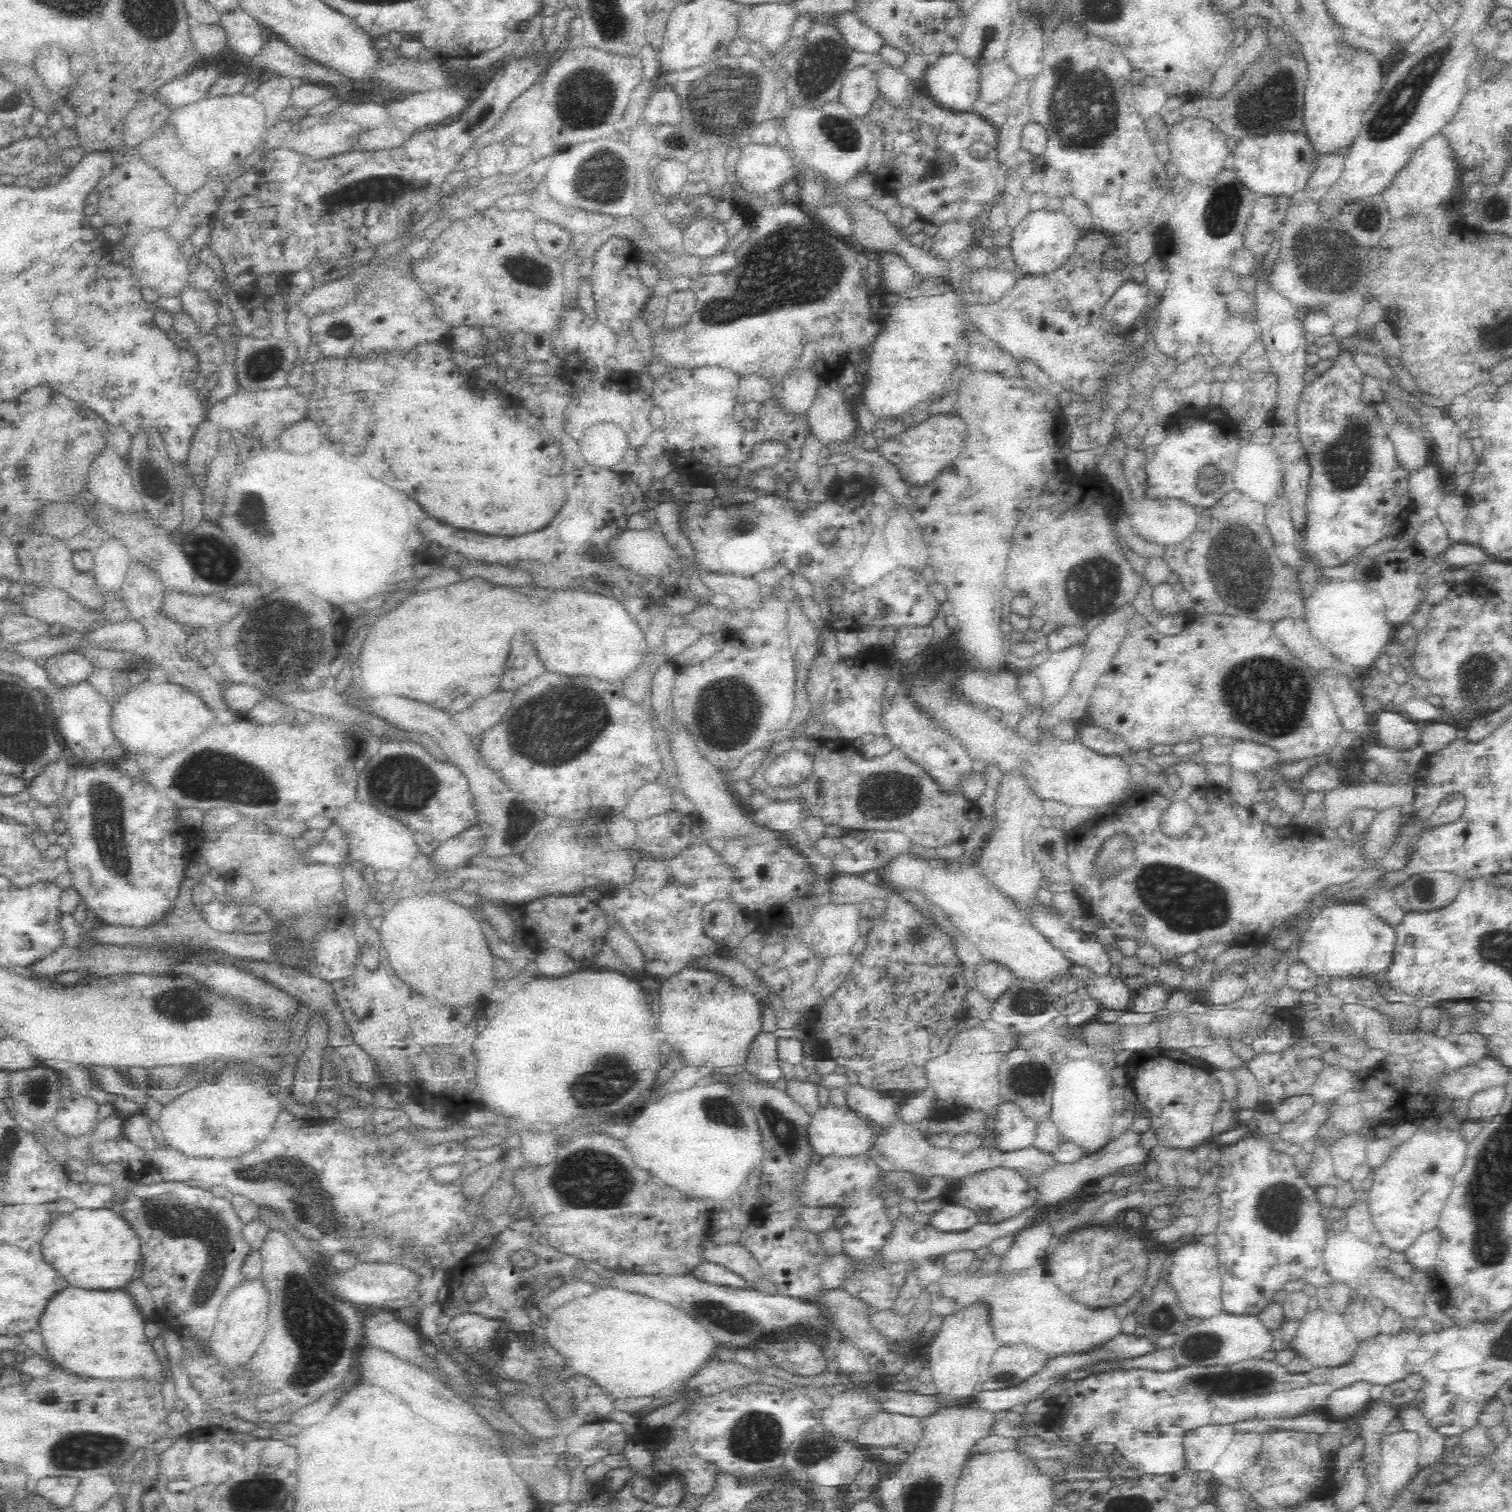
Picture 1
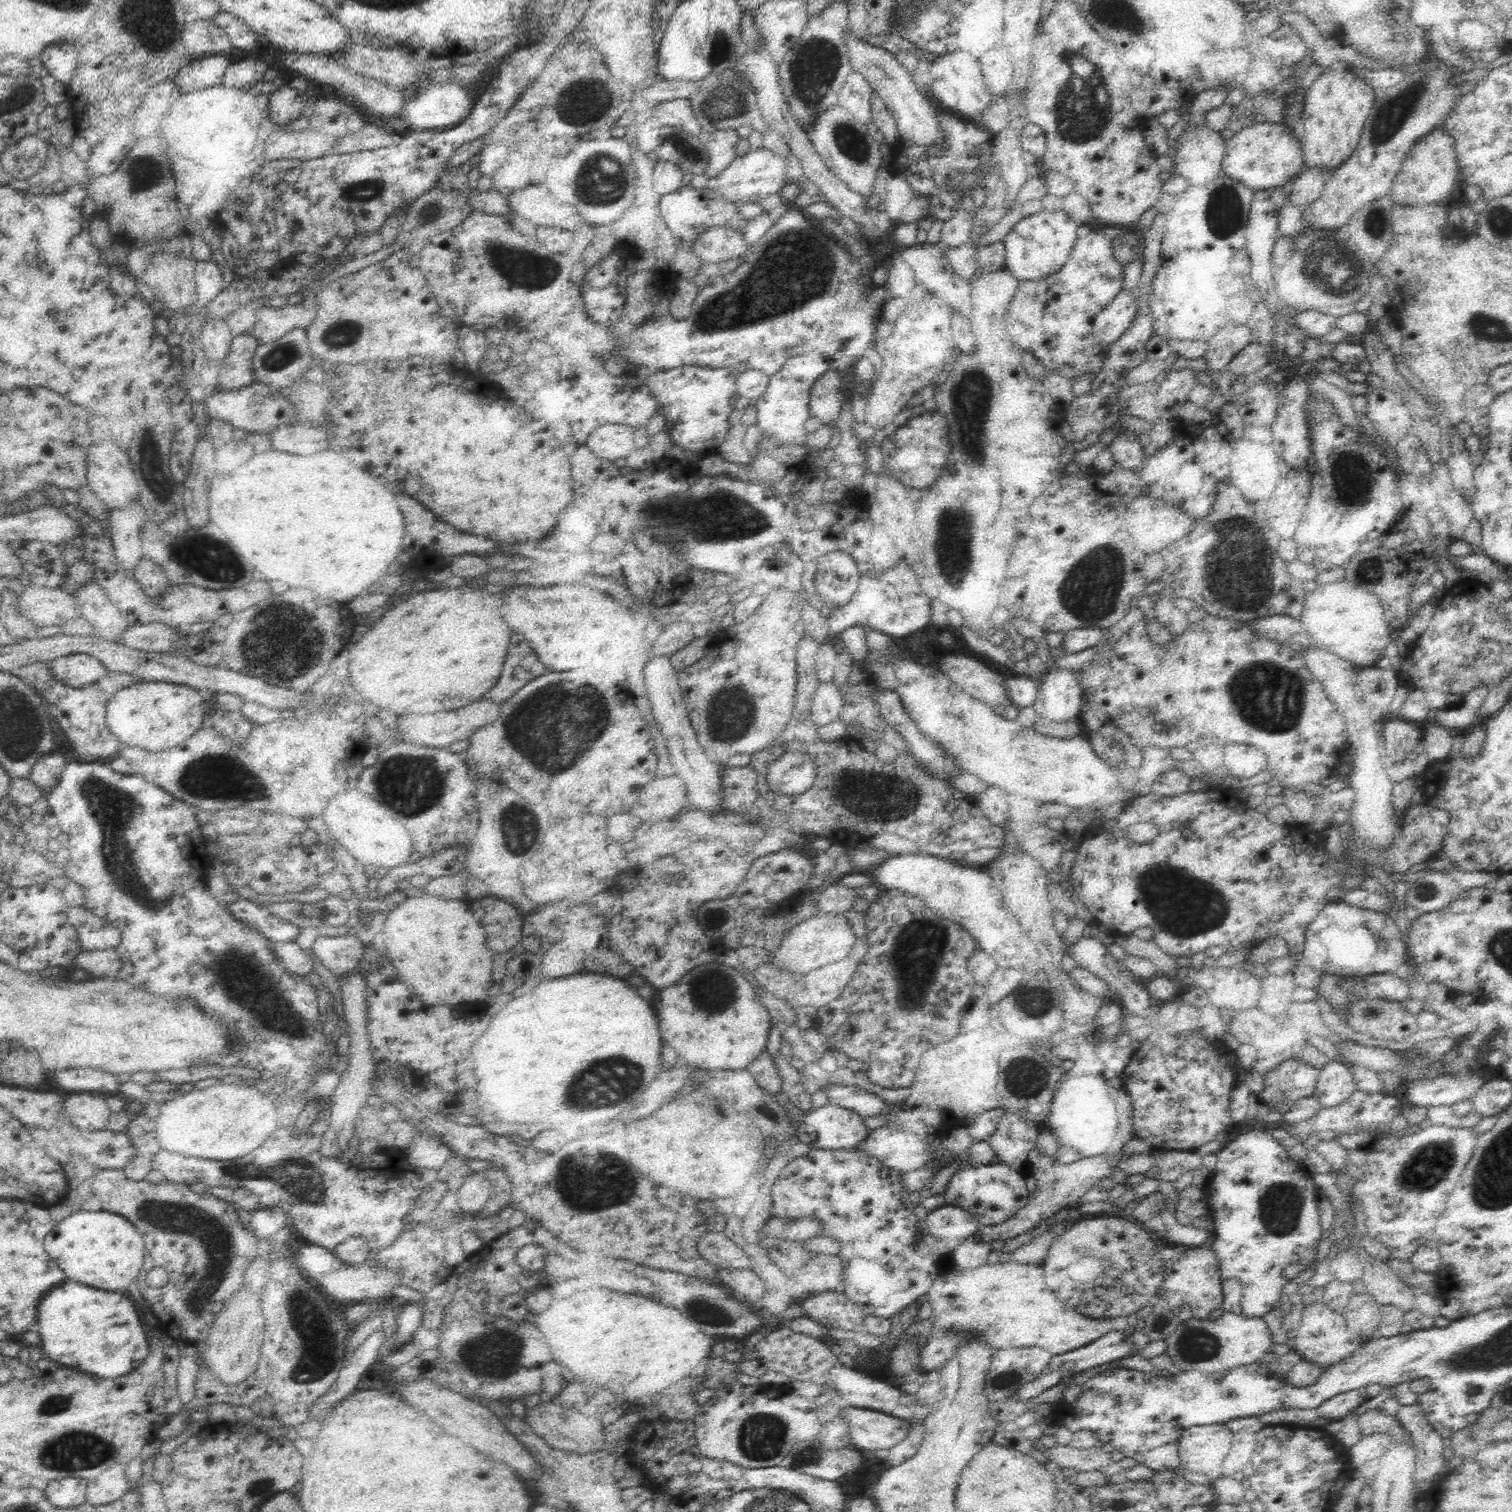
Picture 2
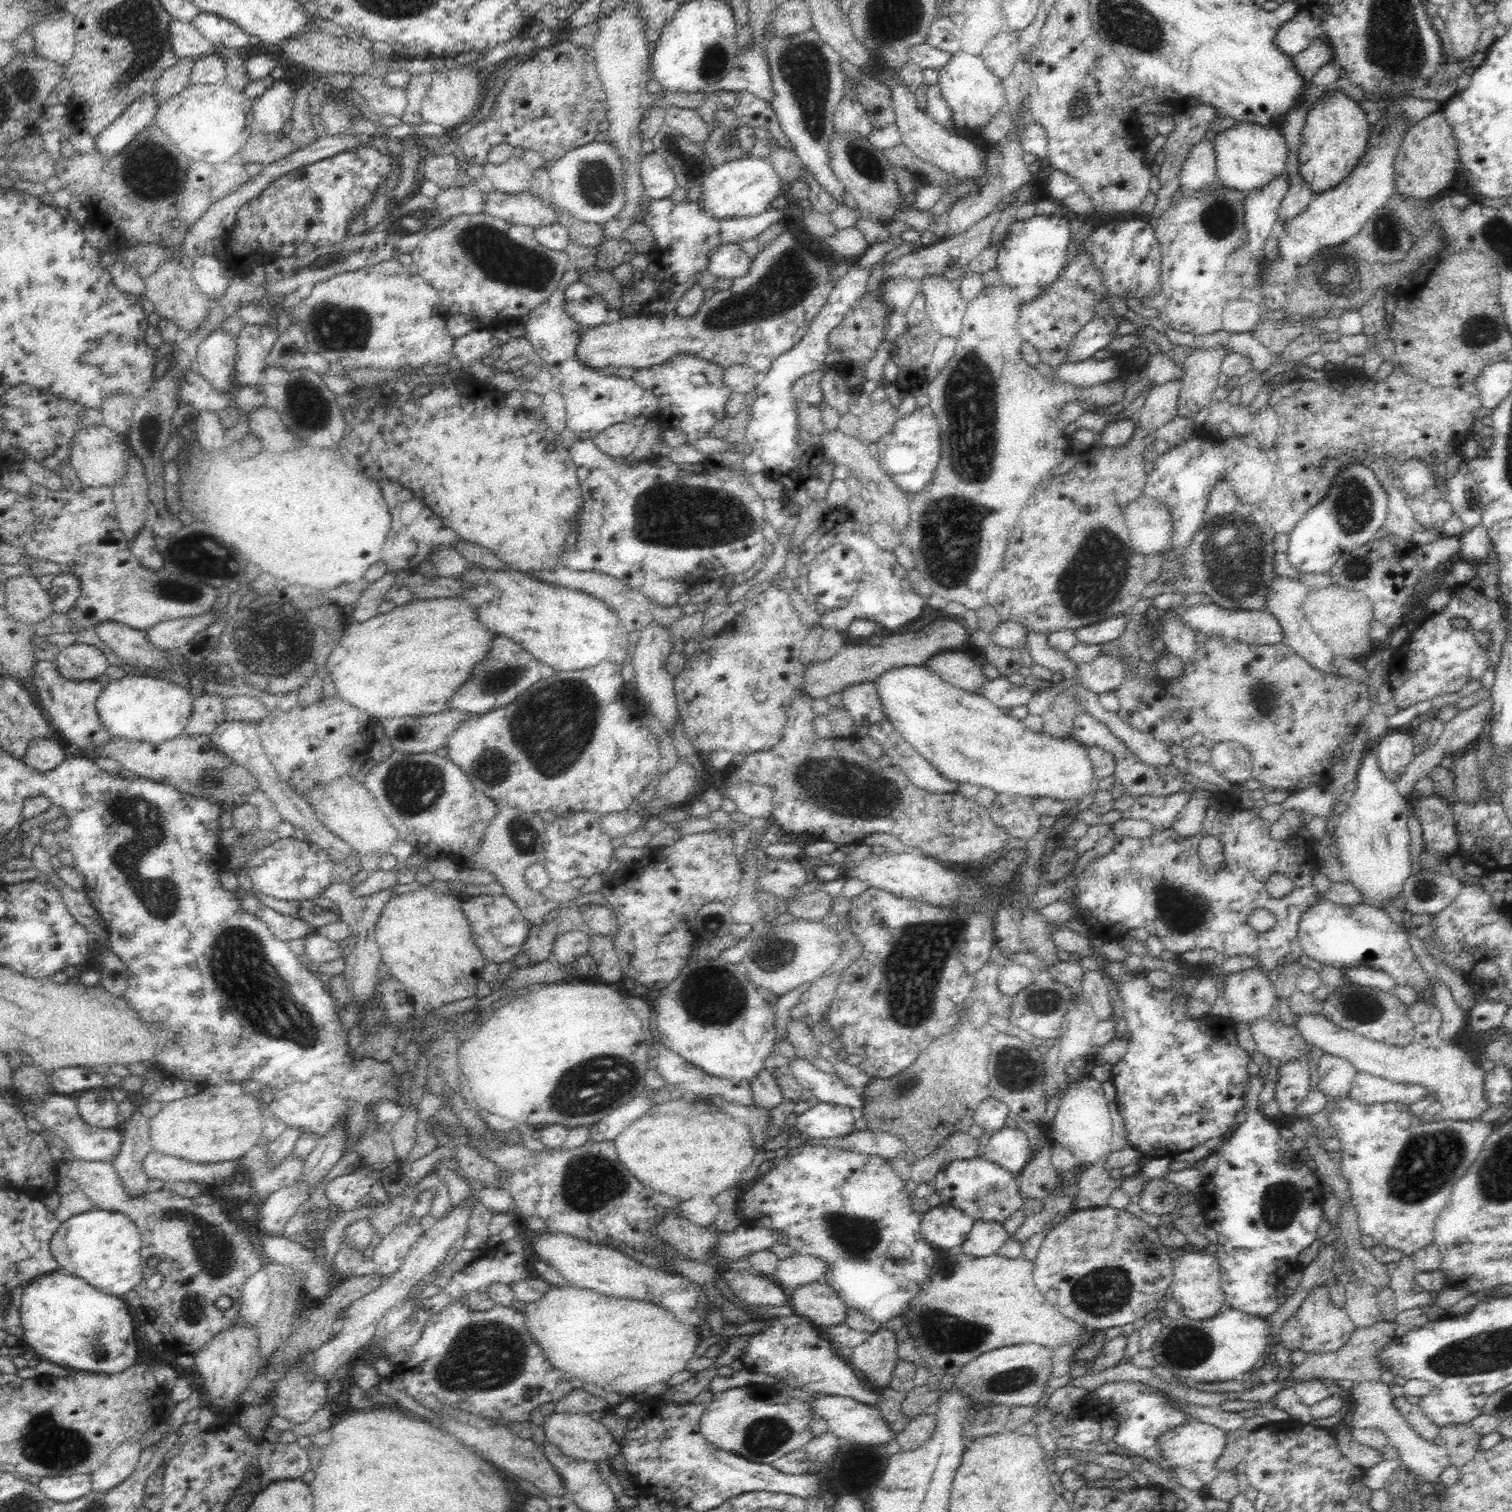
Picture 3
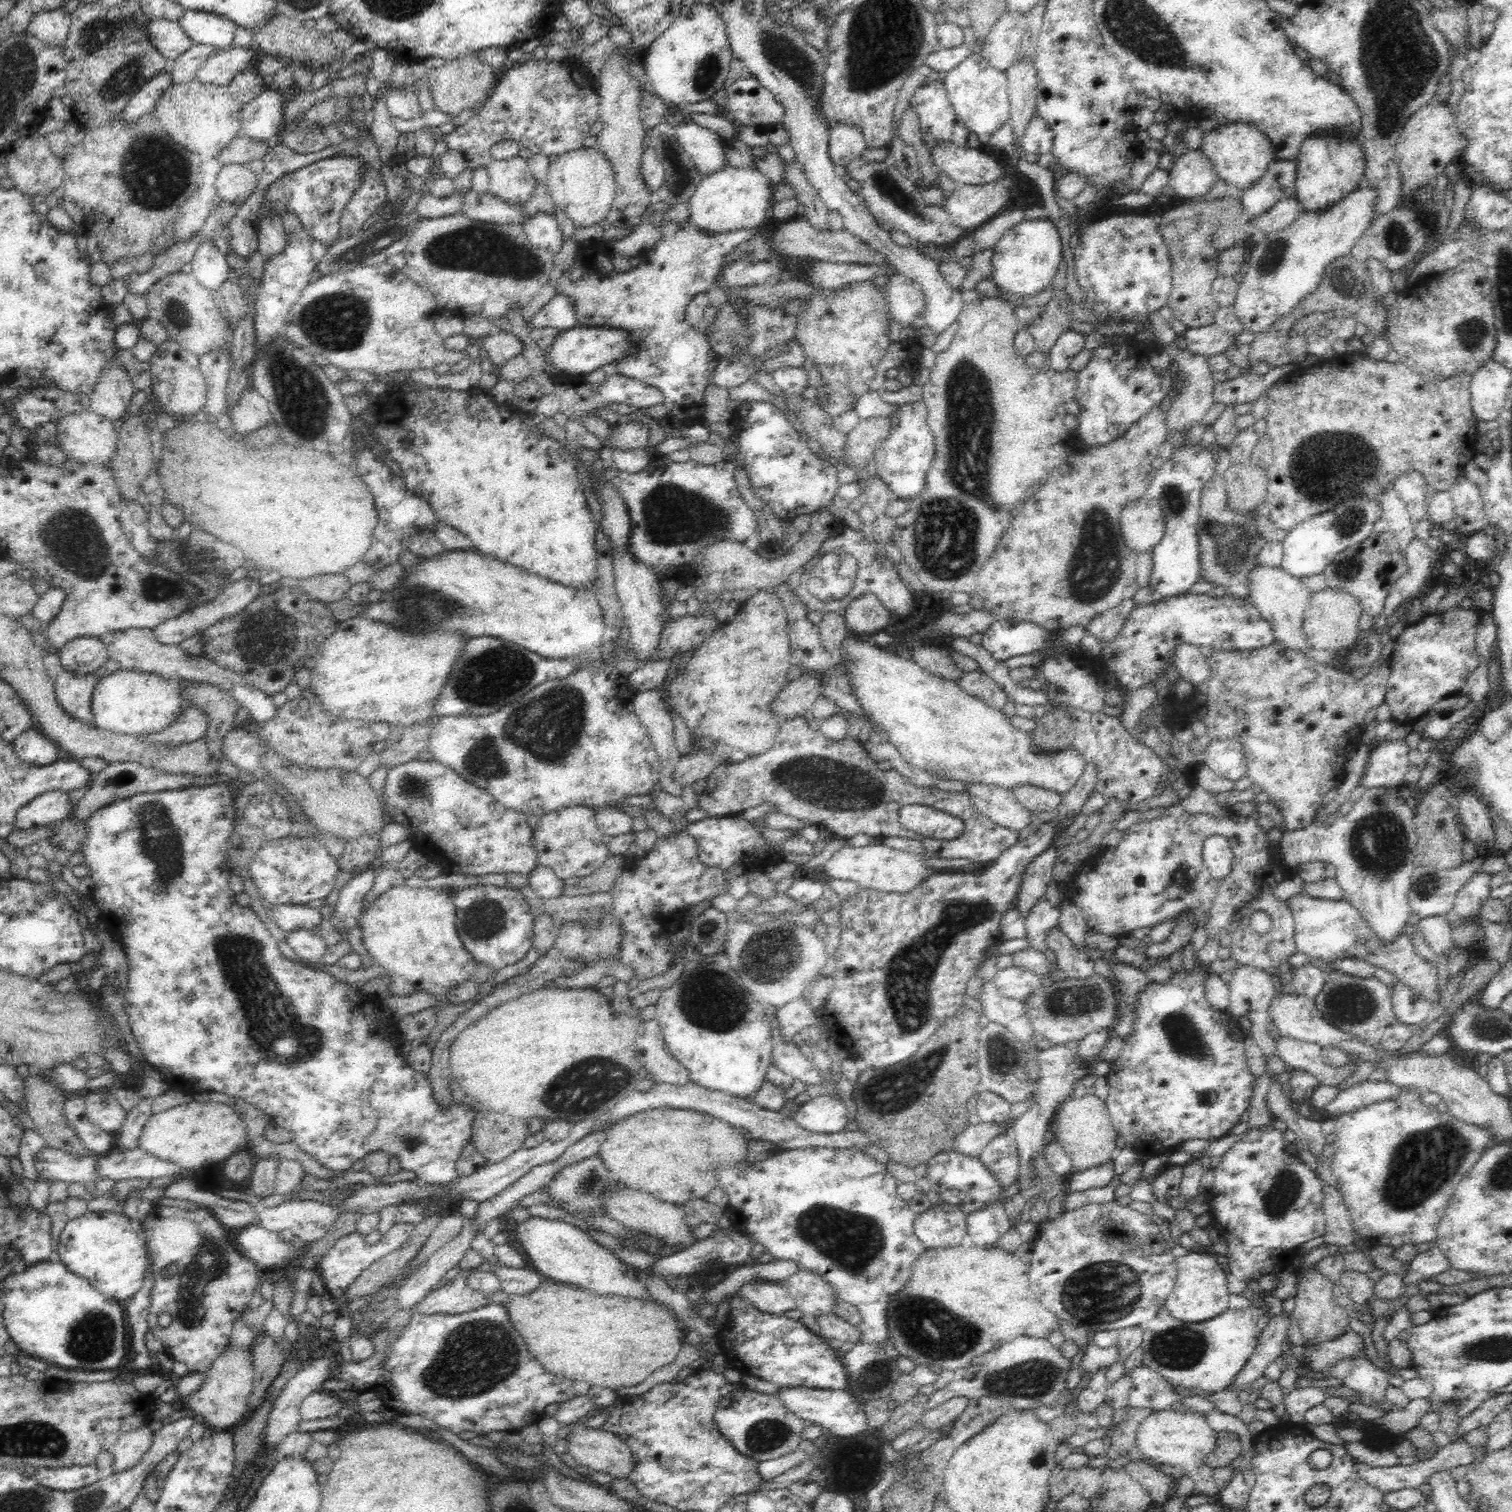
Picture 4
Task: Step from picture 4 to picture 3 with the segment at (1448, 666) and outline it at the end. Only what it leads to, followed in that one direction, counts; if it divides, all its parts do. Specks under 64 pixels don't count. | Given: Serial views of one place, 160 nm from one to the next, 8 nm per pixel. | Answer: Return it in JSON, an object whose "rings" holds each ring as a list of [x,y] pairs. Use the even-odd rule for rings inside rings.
{"rings":[[[1468,584],[1457,585],[1451,594],[1450,602],[1441,611],[1433,612],[1414,632],[1407,636],[1405,643],[1399,648],[1388,652],[1387,660],[1390,666],[1383,672],[1383,678],[1392,688],[1391,707],[1402,708],[1423,700],[1430,700],[1439,694],[1449,695],[1458,692],[1468,680],[1478,680],[1490,666],[1496,666],[1502,656],[1502,644],[1508,636],[1508,619],[1502,602],[1491,589],[1474,589]],[[1487,630],[1491,634],[1491,645],[1480,647],[1475,634]]]}

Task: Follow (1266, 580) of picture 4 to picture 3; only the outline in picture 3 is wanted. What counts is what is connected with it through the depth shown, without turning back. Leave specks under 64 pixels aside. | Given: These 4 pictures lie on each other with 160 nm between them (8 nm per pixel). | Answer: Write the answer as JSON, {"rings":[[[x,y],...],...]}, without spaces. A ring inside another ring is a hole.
{"rings":[[[1277,575],[1270,580],[1270,594],[1266,598],[1266,610],[1280,621],[1282,627],[1282,635],[1284,641],[1298,656],[1301,656],[1308,664],[1314,668],[1319,668],[1322,672],[1328,674],[1339,674],[1338,669],[1332,666],[1335,654],[1332,653],[1324,640],[1320,639],[1317,634],[1311,629],[1310,623],[1305,620],[1305,614],[1301,609],[1303,602],[1308,596],[1308,588],[1300,582],[1300,580],[1292,580]]]}

